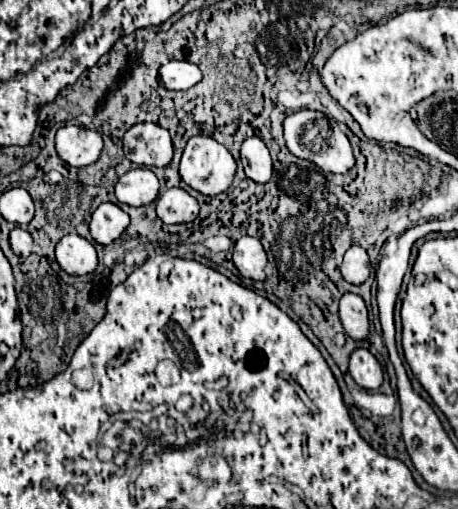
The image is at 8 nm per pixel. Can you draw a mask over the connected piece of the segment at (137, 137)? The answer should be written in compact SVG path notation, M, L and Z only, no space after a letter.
M151 122L135 124L133 128L129 128L123 138L123 150L131 162L149 168L165 168L173 158L169 132Z

